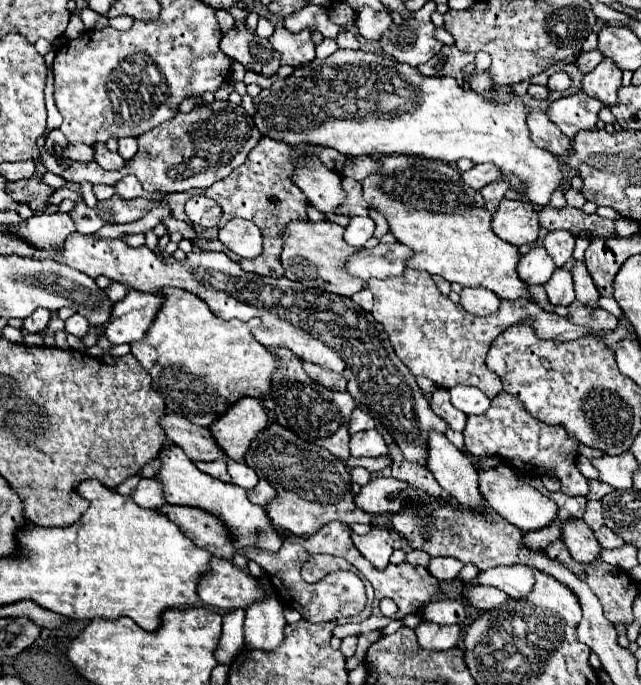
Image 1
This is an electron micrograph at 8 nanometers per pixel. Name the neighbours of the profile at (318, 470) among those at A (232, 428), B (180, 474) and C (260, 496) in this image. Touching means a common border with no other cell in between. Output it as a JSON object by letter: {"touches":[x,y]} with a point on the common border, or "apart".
{"A":{"touches":[252,439]},"B":{"touches":[269,518]},"C":{"touches":[272,488]}}

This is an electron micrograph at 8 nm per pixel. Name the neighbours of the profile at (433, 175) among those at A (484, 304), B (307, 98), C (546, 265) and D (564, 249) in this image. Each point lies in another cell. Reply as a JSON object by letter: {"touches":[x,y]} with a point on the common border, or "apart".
{"A":{"touches":[485,289]},"B":{"touches":[415,155]},"C":{"touches":[517,272]},"D":"apart"}

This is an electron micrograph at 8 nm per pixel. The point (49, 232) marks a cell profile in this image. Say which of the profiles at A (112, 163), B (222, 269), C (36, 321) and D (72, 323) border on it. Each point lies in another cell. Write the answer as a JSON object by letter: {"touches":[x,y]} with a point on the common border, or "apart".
{"A":"apart","B":{"touches":[63,242]},"C":"apart","D":"apart"}

